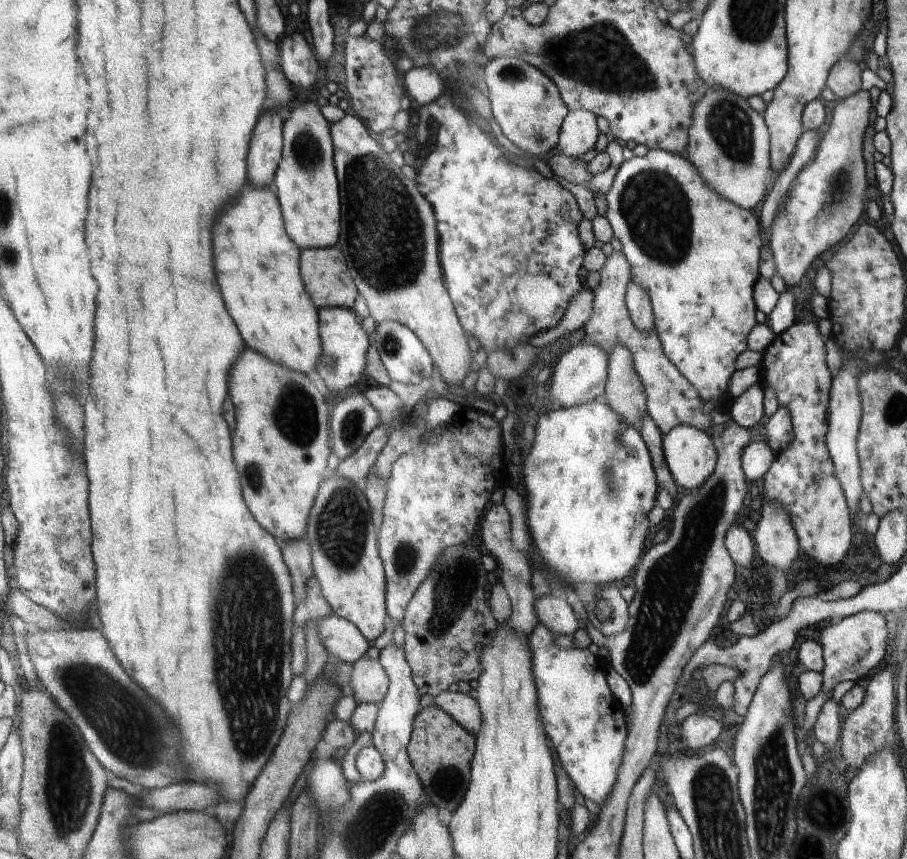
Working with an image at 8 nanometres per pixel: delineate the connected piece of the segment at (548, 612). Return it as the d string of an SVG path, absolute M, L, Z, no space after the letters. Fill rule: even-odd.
M558 593L536 600L538 622L546 625L554 636L571 635L578 630L578 621L571 606Z

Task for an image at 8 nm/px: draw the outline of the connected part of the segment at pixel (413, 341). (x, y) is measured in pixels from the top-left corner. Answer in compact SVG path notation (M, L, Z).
M384 321L377 324L375 333L372 335L372 344L378 350L384 368L391 380L404 384L421 384L432 374L432 359L418 340L418 336L409 328L398 321Z

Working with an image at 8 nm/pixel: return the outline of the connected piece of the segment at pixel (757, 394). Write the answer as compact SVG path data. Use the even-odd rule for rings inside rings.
M761 382L750 386L744 394L736 398L730 408L731 420L739 426L751 428L764 415L764 393Z

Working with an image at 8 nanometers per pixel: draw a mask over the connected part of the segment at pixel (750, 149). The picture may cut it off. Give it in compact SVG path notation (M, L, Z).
M712 86L698 100L693 124L689 128L689 160L697 166L706 184L714 188L718 196L724 196L750 211L756 210L756 204L762 202L764 194L768 194L766 174L772 160L772 137L764 119L750 108L745 97L728 92L722 86Z

